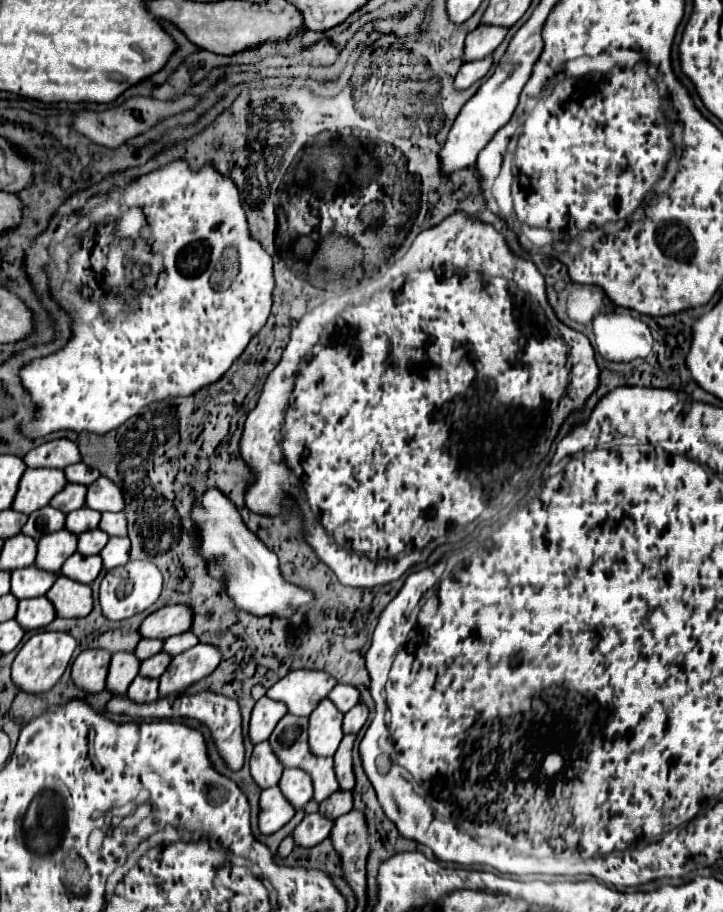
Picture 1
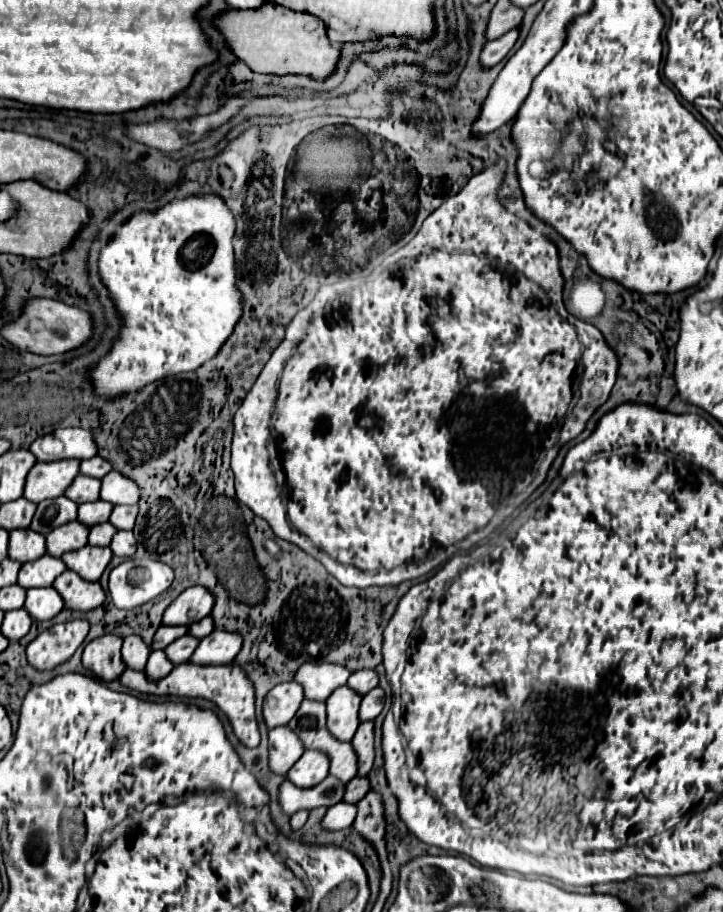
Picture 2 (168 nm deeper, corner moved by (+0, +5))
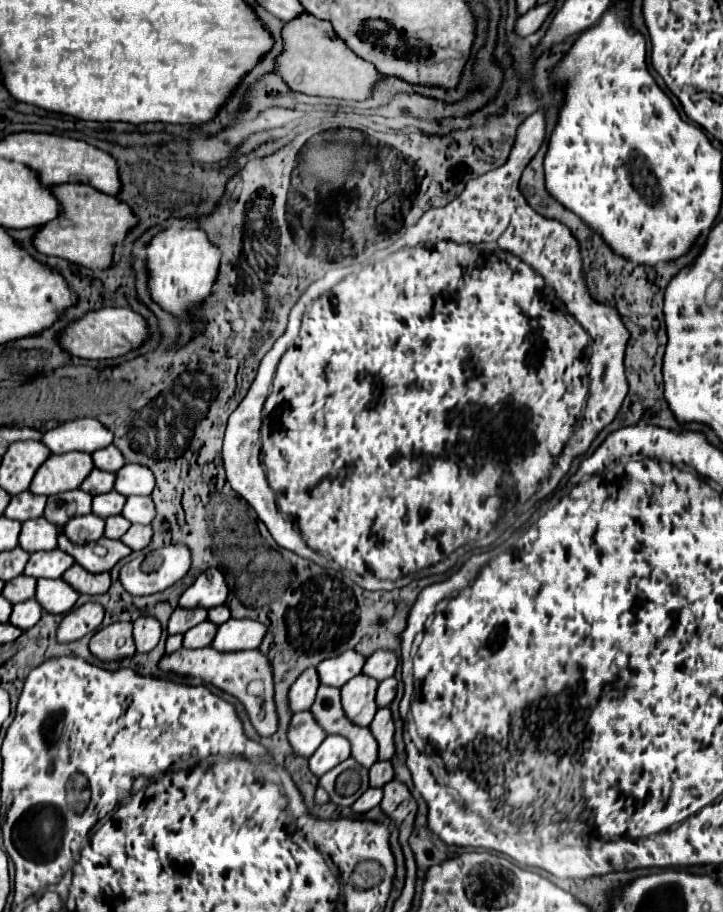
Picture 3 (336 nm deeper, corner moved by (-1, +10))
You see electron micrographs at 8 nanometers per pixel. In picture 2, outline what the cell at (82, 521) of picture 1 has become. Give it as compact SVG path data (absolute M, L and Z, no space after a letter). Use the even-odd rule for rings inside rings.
M93 501L93 503L81 503L79 505L79 521L85 525L97 525L109 521L113 505L107 501Z

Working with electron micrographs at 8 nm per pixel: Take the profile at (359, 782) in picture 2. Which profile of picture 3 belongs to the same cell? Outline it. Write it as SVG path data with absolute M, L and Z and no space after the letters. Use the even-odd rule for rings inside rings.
M386 760L386 762L376 762L370 772L368 772L368 782L370 782L370 788L382 788L386 782L392 780L392 764Z

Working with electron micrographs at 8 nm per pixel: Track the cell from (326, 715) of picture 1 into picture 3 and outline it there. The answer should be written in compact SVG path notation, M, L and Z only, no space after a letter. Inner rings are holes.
M364 674L348 680L340 688L342 708L344 708L346 718L352 724L368 726L372 722L372 716L376 714L376 702L374 702L376 688L378 688L378 682Z

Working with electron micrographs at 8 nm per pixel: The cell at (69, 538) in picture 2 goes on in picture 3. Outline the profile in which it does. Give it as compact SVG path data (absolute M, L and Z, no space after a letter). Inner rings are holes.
M86 514L80 518L72 518L62 526L64 536L74 544L88 544L96 542L104 534L104 520L94 514Z

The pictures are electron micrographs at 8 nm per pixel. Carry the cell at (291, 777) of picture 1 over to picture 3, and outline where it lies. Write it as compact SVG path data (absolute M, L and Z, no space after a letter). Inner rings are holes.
M326 736L320 748L308 758L308 766L310 772L320 778L336 764L344 762L348 756L350 756L350 744L344 736Z

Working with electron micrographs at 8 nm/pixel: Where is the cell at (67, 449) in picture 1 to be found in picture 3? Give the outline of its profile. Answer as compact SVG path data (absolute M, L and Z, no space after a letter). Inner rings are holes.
M80 418L64 422L42 436L42 444L50 448L52 454L66 454L72 450L88 452L106 448L112 442L112 432L106 430L94 418Z

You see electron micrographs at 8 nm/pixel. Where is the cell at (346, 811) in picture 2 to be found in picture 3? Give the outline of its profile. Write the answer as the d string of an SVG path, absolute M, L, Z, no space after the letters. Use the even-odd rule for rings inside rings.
M368 788L350 808L354 814L364 814L380 804L380 788Z

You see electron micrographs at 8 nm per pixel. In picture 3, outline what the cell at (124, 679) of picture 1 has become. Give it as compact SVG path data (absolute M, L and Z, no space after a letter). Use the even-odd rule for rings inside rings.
M138 618L134 622L136 652L138 654L150 652L158 644L160 634L162 634L162 628L160 628L160 622L156 618Z

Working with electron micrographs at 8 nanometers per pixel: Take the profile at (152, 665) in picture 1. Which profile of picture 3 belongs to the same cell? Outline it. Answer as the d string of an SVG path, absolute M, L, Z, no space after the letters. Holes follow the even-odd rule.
M206 620L206 622L190 628L190 630L184 634L182 646L184 646L184 648L204 648L204 646L210 646L214 634L216 634L216 624L212 624L212 622Z

